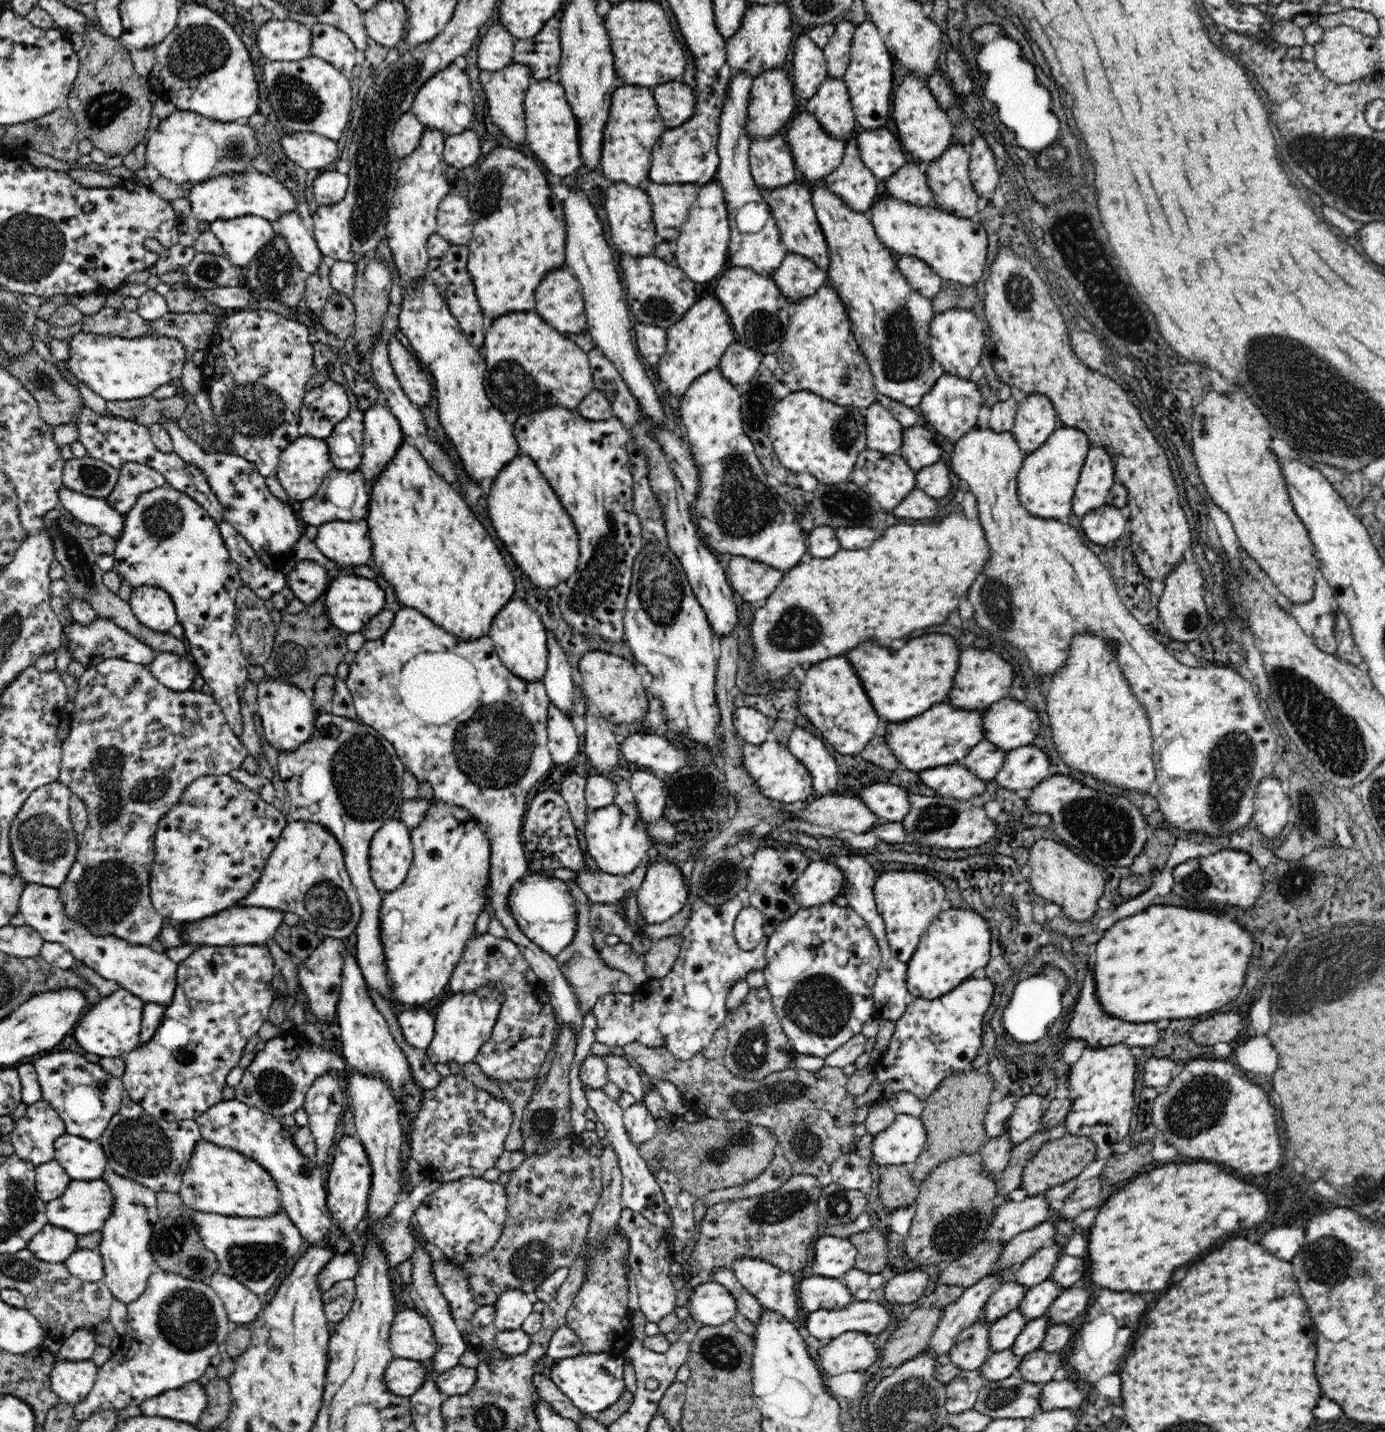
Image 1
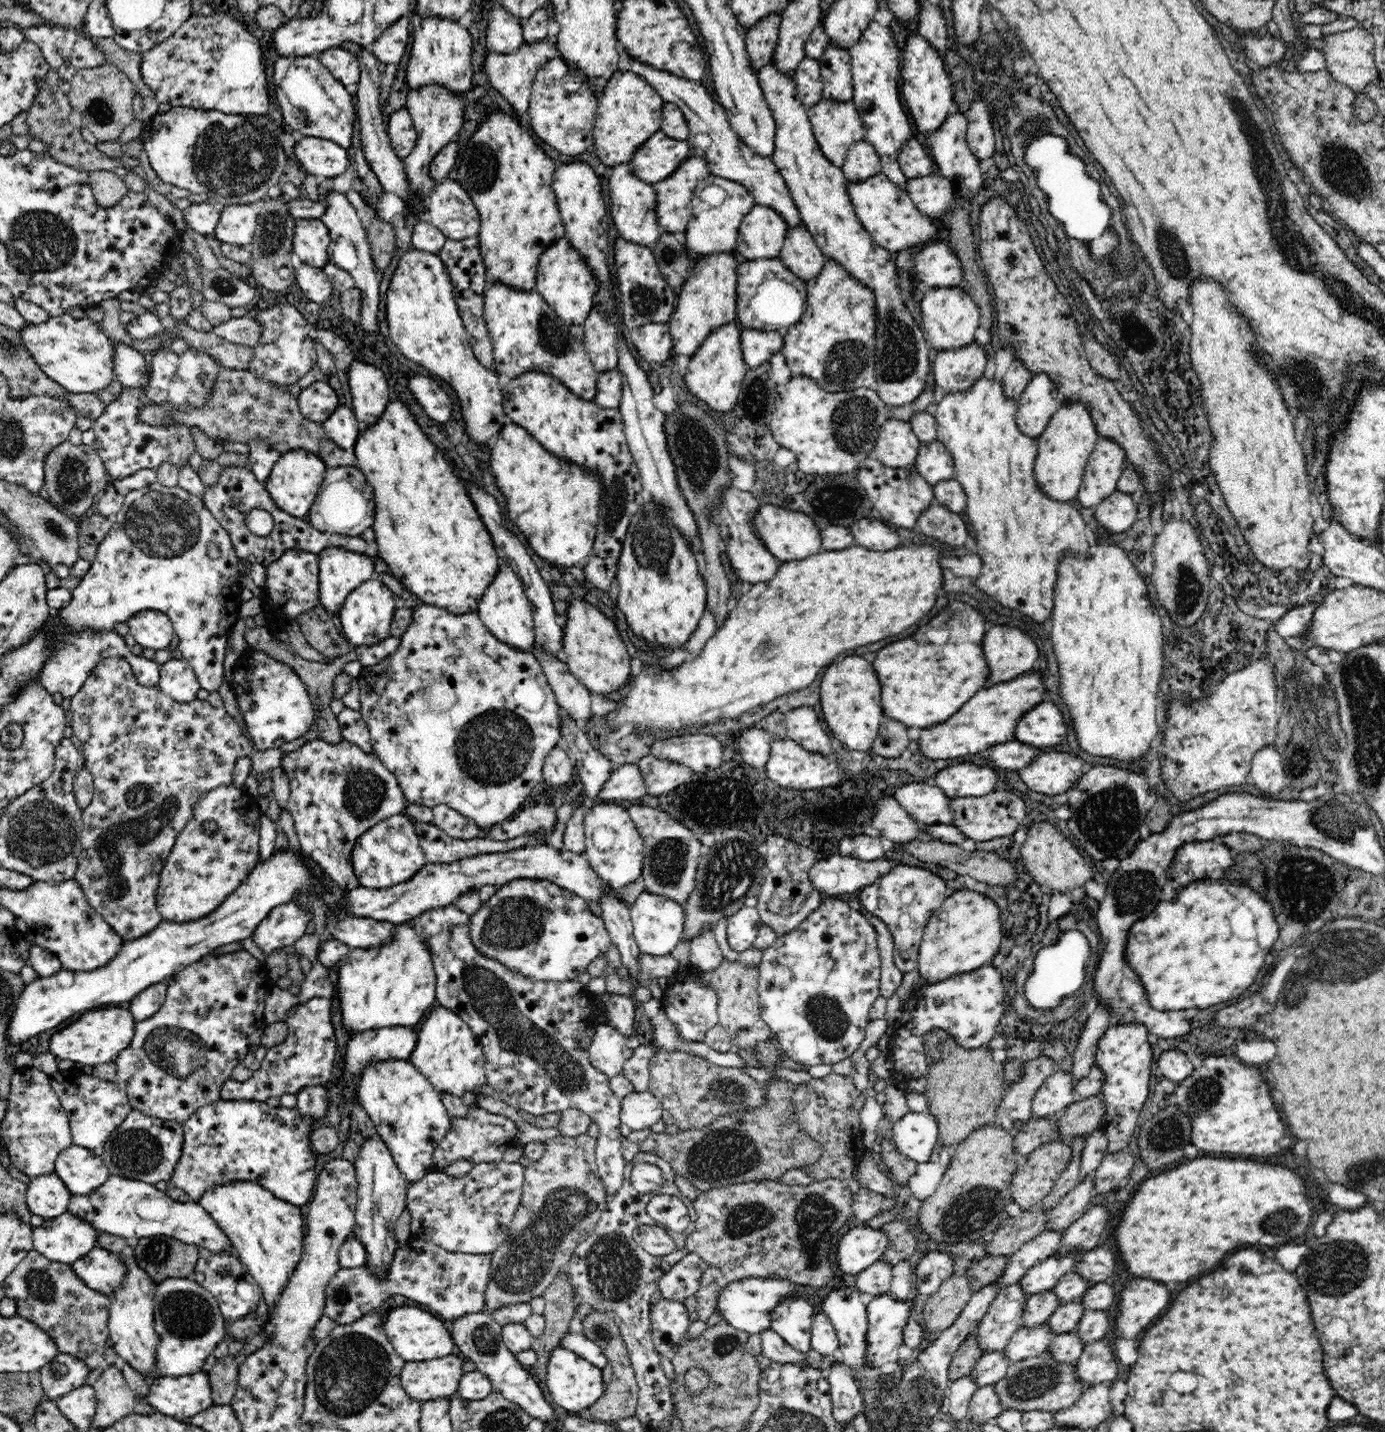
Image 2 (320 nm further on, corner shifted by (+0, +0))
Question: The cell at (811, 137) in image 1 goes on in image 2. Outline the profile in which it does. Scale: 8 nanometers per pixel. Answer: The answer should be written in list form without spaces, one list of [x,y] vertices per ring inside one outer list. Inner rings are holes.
[[[823,98],[818,104],[808,108],[807,113],[820,150],[832,164],[841,167],[851,144],[863,140],[865,135],[864,121],[861,119],[855,102],[853,99],[840,102]]]

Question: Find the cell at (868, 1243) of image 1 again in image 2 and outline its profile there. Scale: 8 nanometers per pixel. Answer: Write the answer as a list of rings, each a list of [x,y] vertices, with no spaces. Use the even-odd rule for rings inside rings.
[[[895,1220],[885,1223],[880,1228],[888,1235],[888,1248],[881,1256],[881,1260],[888,1264],[897,1265],[900,1261],[909,1260],[916,1252],[917,1240],[904,1222]]]

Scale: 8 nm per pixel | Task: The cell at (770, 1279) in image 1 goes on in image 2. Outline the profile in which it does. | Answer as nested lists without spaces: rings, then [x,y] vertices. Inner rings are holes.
[[[804,1297],[780,1303],[771,1314],[771,1329],[798,1352],[811,1349],[811,1324],[814,1308]]]

